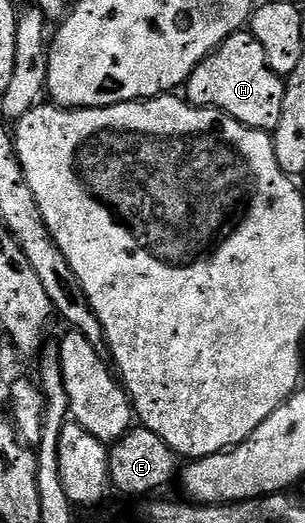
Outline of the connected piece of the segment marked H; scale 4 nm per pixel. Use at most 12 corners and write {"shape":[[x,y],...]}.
{"shape":[[251,31],[190,74],[186,99],[272,134],[285,77]]}

